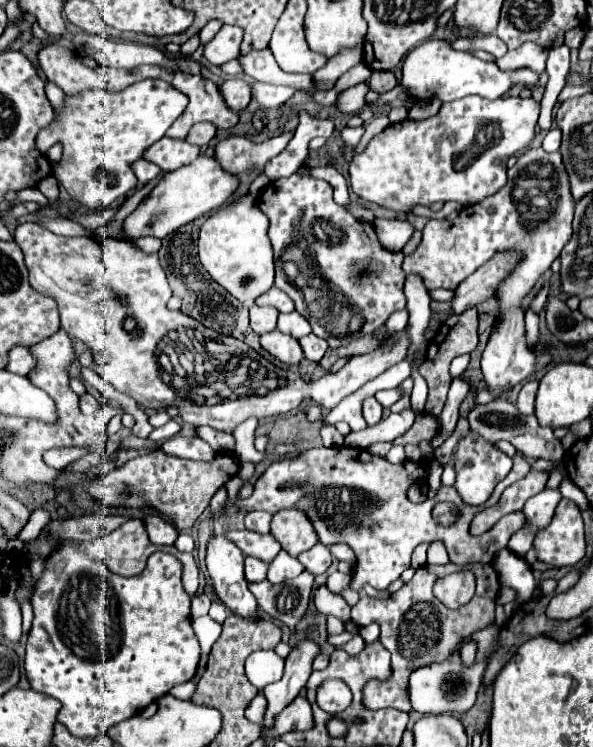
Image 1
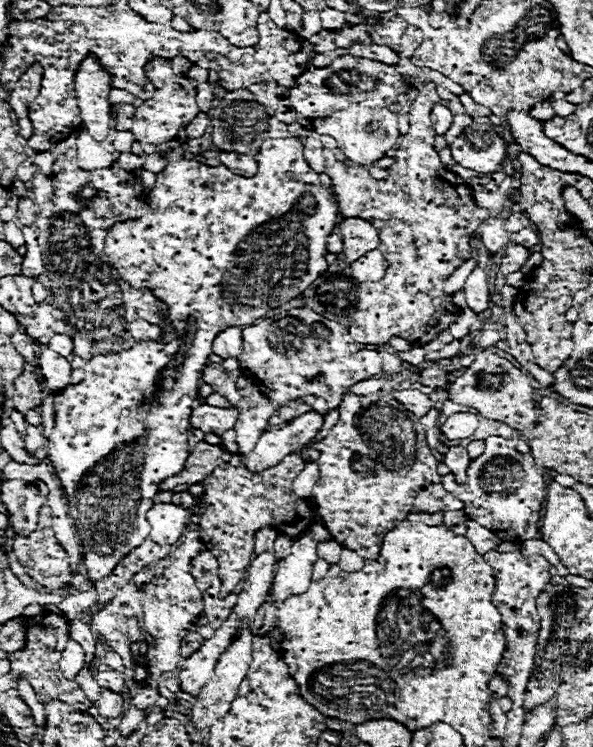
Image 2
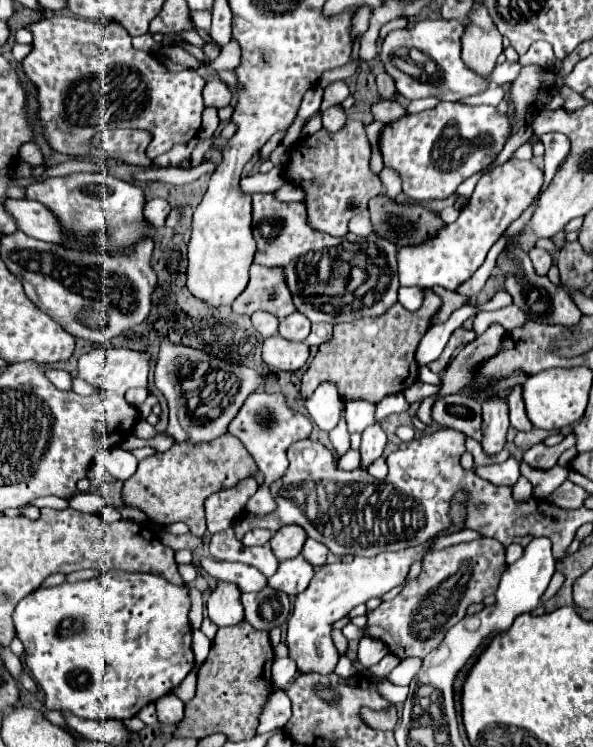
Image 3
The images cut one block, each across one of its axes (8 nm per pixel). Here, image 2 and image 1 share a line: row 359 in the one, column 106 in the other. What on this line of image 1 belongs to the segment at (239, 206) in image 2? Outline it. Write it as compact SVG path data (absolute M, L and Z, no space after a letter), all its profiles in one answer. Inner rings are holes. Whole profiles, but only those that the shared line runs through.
M142 80L114 94L88 90L78 96L66 96L64 112L38 132L36 146L46 154L55 143L62 142L64 154L54 176L74 202L88 210L104 210L136 186L130 162L138 160L150 144L166 134L186 104L188 98L164 80Z

